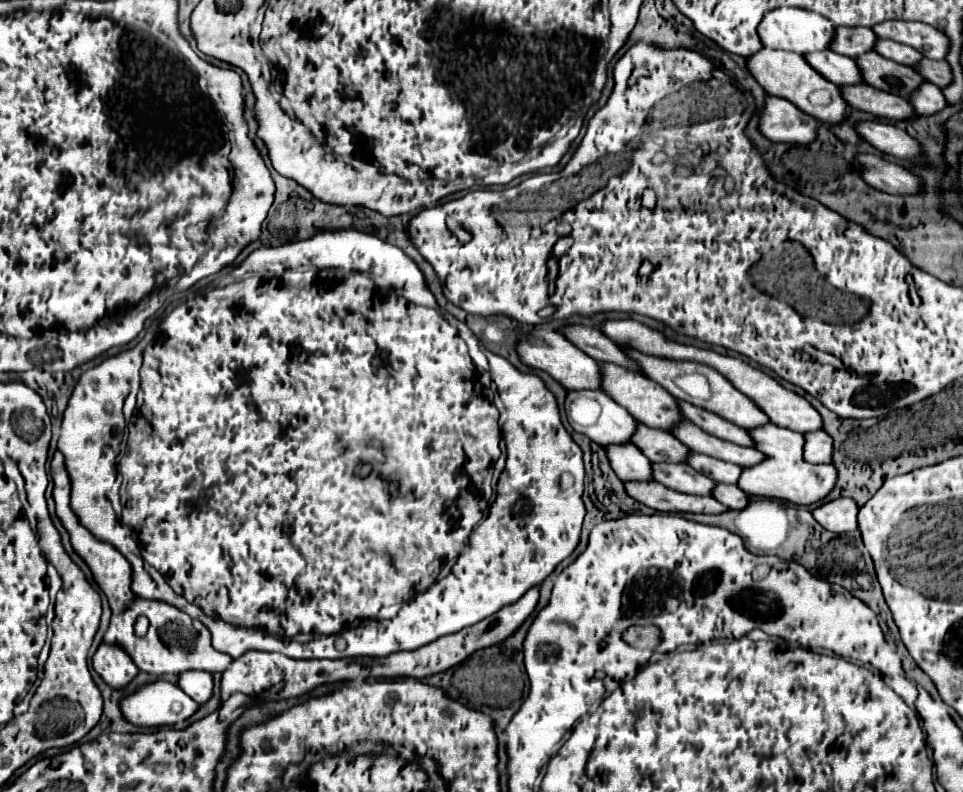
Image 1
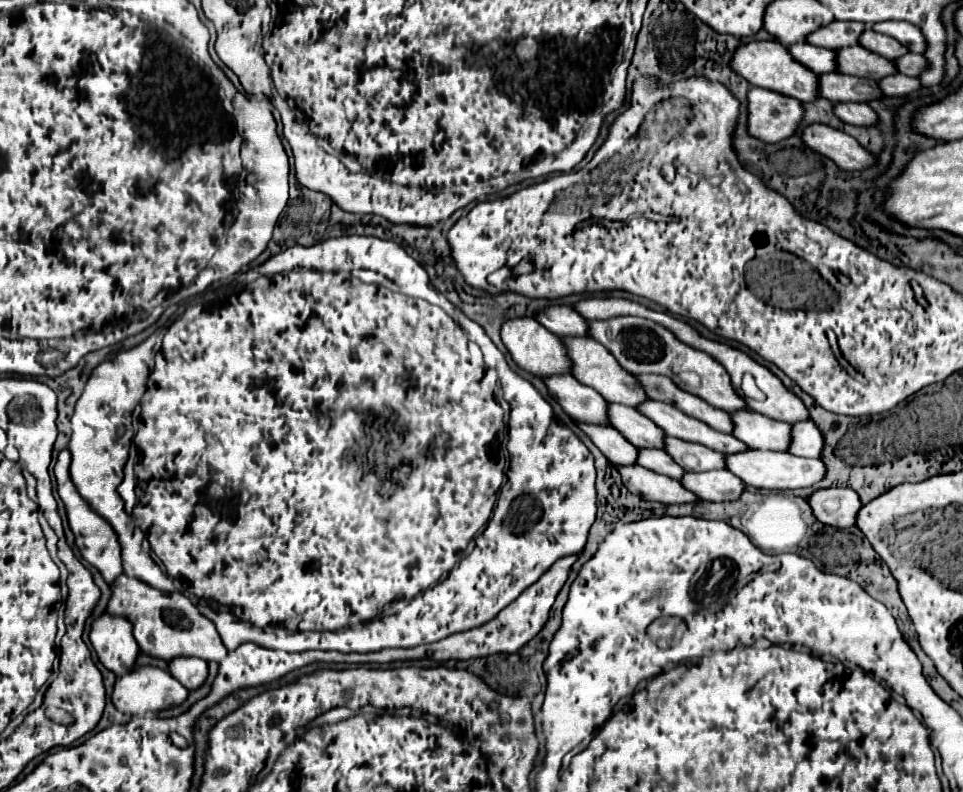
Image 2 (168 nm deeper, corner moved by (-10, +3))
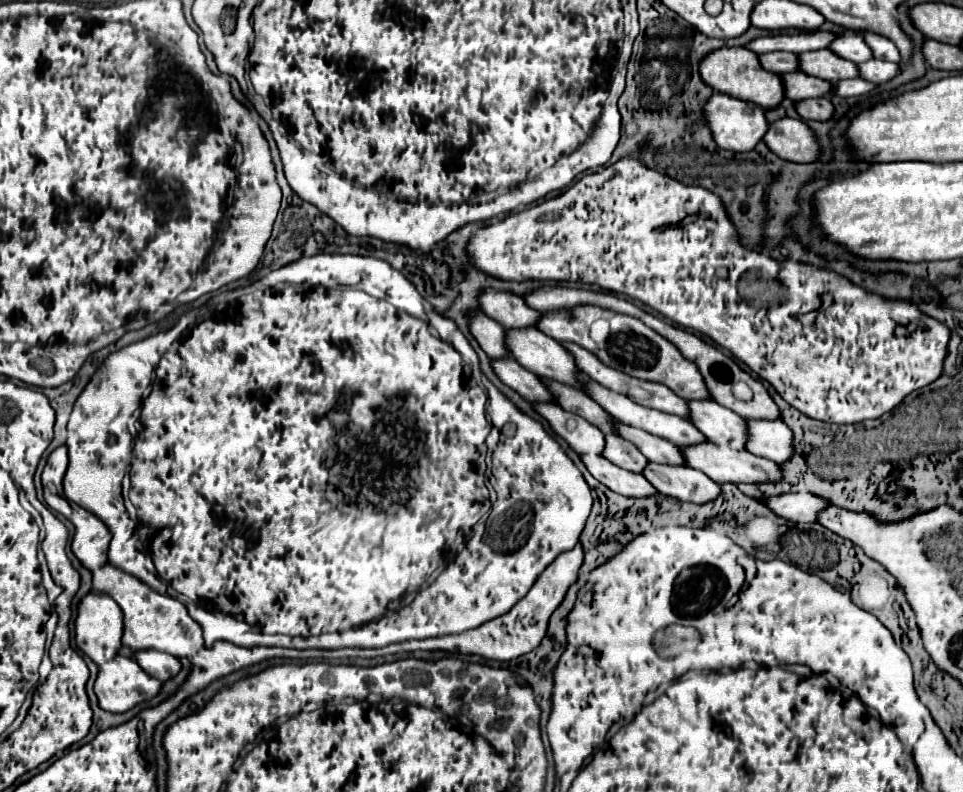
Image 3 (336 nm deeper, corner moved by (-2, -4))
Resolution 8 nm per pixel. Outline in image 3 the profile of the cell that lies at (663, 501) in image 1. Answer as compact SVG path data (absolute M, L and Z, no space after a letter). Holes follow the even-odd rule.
M581 454L581 460L587 466L587 470L591 472L591 476L595 480L599 480L601 484L605 484L607 488L611 488L613 492L619 492L623 496L651 496L651 494L655 494L655 488L651 488L651 484L647 484L647 480L643 480L641 474L623 470L623 468L611 464L609 460L605 460L603 456Z

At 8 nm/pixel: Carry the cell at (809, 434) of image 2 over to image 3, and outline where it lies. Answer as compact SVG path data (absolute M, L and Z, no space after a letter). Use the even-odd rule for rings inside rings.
M747 420L745 450L777 464L791 458L793 432L781 420Z

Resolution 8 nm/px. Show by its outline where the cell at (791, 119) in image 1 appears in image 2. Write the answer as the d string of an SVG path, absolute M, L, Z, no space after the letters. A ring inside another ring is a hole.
M753 87L749 91L749 133L767 143L779 143L797 133L805 117L801 101Z

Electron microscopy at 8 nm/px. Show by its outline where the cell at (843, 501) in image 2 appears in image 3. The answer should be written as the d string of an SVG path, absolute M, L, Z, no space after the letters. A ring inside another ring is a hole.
M779 494L765 498L763 504L769 510L773 510L777 516L783 516L785 520L817 522L819 510L823 510L829 502L813 494Z

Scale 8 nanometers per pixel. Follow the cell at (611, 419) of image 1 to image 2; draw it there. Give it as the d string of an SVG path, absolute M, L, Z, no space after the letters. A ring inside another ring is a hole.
M551 377L551 379L545 379L545 383L547 383L551 395L557 397L559 405L571 419L575 419L579 423L589 423L589 425L611 425L609 411L607 411L609 403L593 387L579 383L575 377Z

